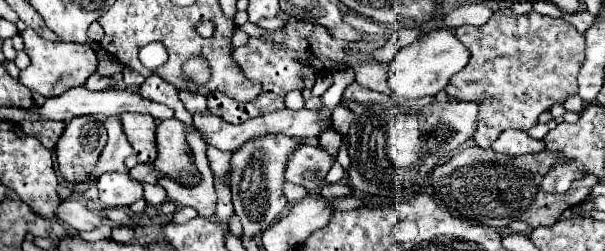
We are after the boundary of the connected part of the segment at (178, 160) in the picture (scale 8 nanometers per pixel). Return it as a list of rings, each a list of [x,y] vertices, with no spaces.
[[[177,118],[163,120],[157,126],[157,158],[155,170],[181,186],[201,184],[201,174],[193,162],[191,146],[187,144],[187,126]]]

